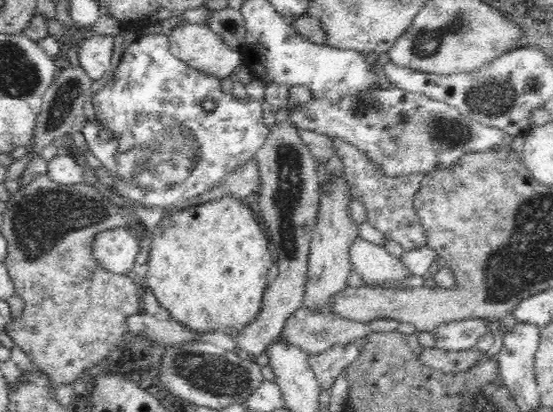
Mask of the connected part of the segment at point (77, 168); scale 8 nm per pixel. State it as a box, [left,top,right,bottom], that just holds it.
[45,151,97,186]

